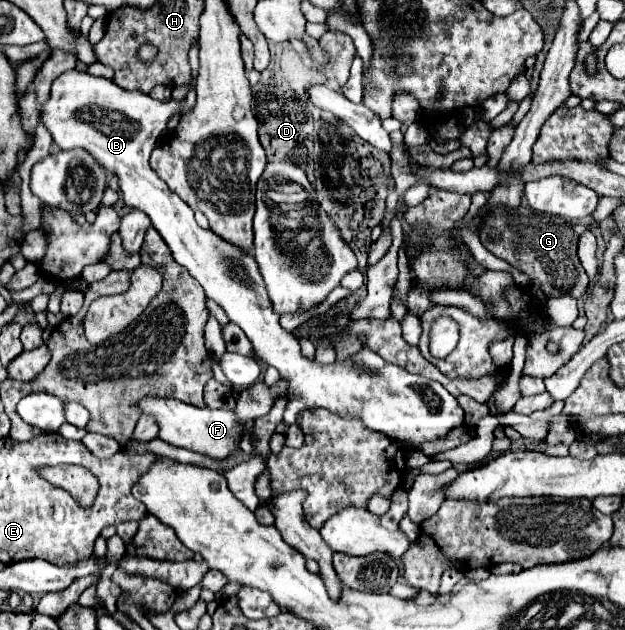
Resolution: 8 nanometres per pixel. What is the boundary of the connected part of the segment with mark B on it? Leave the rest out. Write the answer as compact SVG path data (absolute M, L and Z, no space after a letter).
M69 70L51 84L49 100L41 106L41 122L53 136L57 148L85 148L103 168L119 176L125 204L151 218L153 228L169 246L175 262L187 268L201 284L207 298L215 300L227 312L229 320L245 332L255 348L255 356L263 364L277 368L279 376L289 382L289 404L283 416L285 426L291 426L297 420L299 410L327 408L343 418L359 418L369 430L383 432L397 442L419 446L443 438L453 426L461 424L465 420L463 408L439 382L385 362L367 346L351 358L343 362L335 360L333 364L317 364L301 354L299 340L279 324L279 314L275 314L271 306L253 254L231 246L213 230L199 228L193 210L173 194L149 166L151 150L167 128L169 118L175 112L183 114L191 110L191 106L195 106L193 94L181 102L159 102L143 92L123 90L107 78Z

